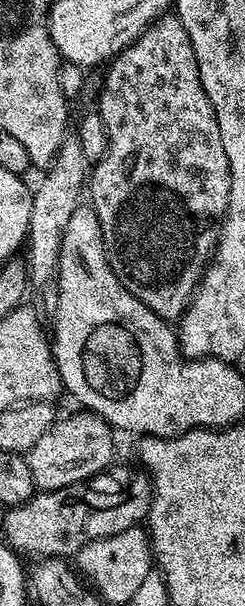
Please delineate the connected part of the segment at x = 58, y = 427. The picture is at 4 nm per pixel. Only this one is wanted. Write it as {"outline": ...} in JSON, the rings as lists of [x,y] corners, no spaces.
{"outline":[[[87,410],[59,417],[26,454],[30,474],[39,491],[69,488],[104,471],[115,459],[111,425]]]}

